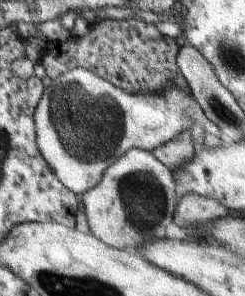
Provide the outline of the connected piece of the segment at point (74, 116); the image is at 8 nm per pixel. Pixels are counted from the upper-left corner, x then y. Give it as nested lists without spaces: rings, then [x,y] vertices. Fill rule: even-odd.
[[[76,66],[69,72],[61,74],[52,80],[39,100],[38,107],[34,111],[34,122],[37,126],[38,148],[42,156],[50,164],[50,168],[62,180],[73,193],[84,194],[99,183],[105,171],[115,161],[121,160],[125,152],[139,148],[152,152],[160,145],[166,144],[174,137],[181,135],[186,130],[192,131],[197,125],[204,132],[219,136],[219,128],[206,116],[202,107],[197,103],[190,88],[182,88],[177,84],[171,84],[164,92],[155,93],[125,93],[121,87],[111,85],[103,77],[94,75],[85,67]]]

